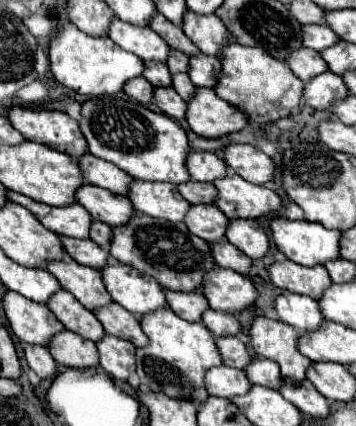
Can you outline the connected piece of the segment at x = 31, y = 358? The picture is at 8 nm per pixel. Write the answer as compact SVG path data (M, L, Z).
M24 344L24 356L28 366L40 376L40 378L52 378L56 372L56 362L52 360L50 352L44 346Z

